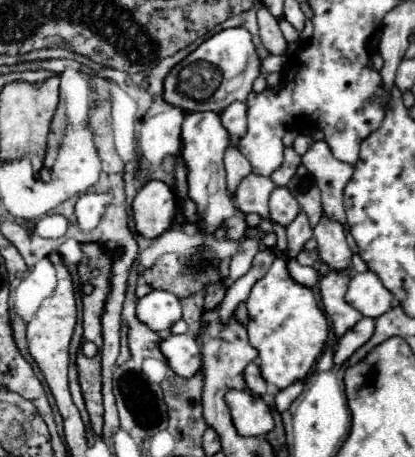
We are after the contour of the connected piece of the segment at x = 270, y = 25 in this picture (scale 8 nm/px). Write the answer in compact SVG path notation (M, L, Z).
M265 6L257 8L257 18L259 18L259 34L265 50L269 54L285 54L287 52L287 42L279 30L277 20L269 14Z

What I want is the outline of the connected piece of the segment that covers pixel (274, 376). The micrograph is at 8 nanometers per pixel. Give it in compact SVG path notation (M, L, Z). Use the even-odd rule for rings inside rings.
M272 248L275 263L272 272L268 272L255 282L251 294L245 302L249 312L247 334L251 346L259 352L259 368L265 382L277 386L279 390L291 386L297 380L303 380L309 370L315 366L327 344L327 318L317 304L317 298L311 288L297 284L287 270L287 262L276 254Z

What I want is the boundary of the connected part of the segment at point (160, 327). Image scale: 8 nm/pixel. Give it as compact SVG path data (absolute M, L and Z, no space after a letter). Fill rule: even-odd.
M151 290L137 302L135 314L153 332L163 332L181 320L181 302L165 290Z

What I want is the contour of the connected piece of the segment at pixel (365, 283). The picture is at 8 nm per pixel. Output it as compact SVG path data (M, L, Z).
M367 270L351 278L351 292L347 292L345 302L351 304L367 318L379 318L391 308L393 294L381 284L375 272Z

